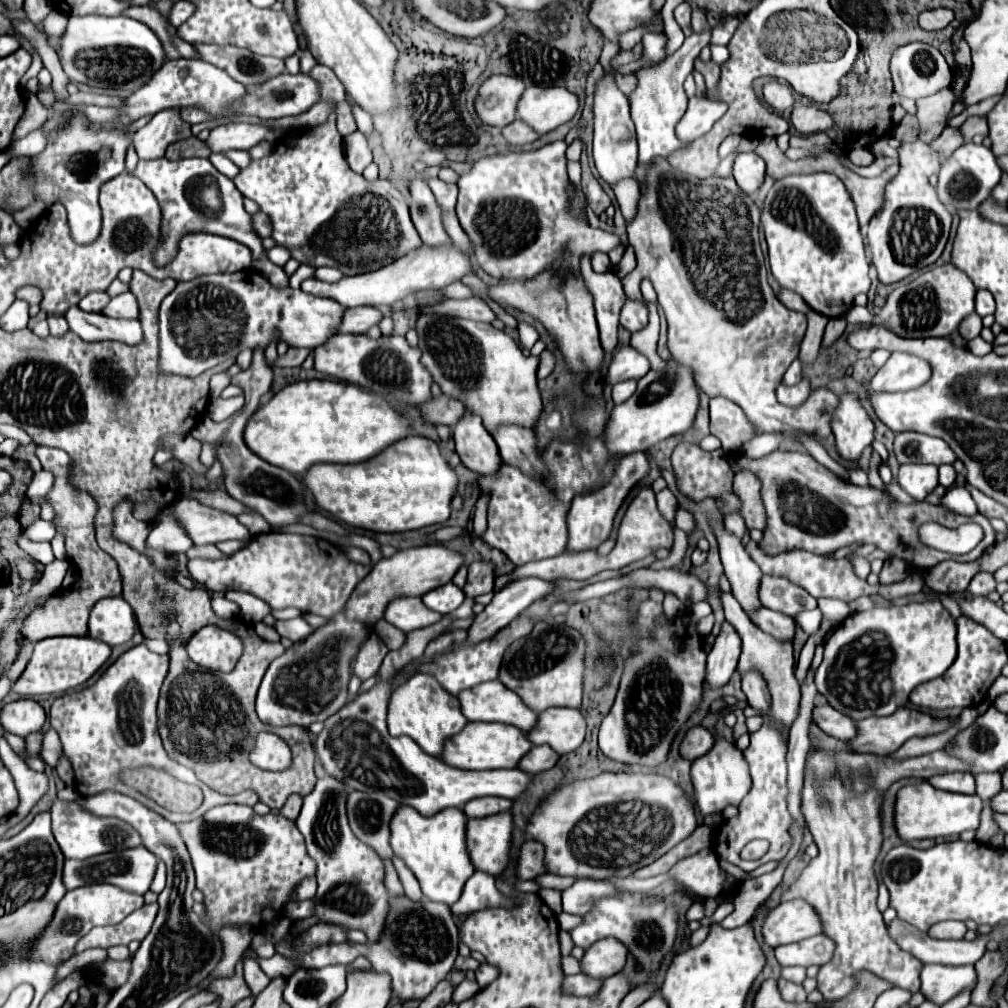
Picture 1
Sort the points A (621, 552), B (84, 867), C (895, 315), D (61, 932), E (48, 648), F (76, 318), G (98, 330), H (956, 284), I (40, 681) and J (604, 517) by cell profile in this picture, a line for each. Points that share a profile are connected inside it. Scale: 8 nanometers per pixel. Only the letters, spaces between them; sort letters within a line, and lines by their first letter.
A
B
C H
D
E I
F G
J

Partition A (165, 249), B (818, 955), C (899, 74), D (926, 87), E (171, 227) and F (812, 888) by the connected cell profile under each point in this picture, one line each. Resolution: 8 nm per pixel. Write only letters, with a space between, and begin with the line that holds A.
A E
B
C D
F

